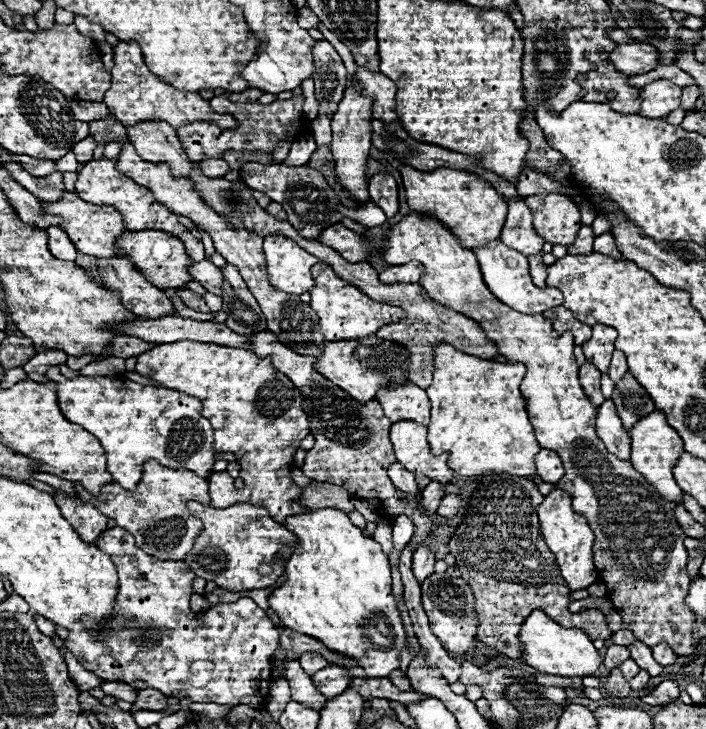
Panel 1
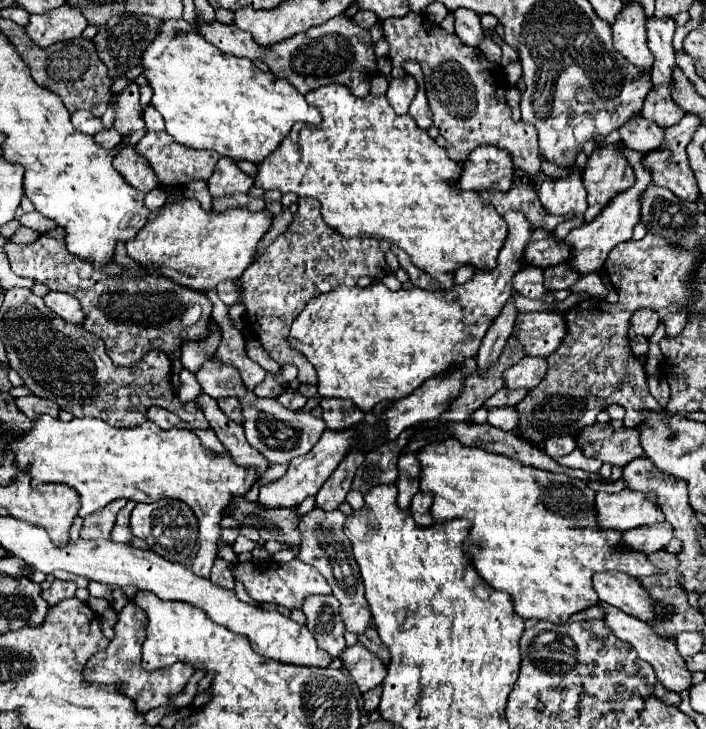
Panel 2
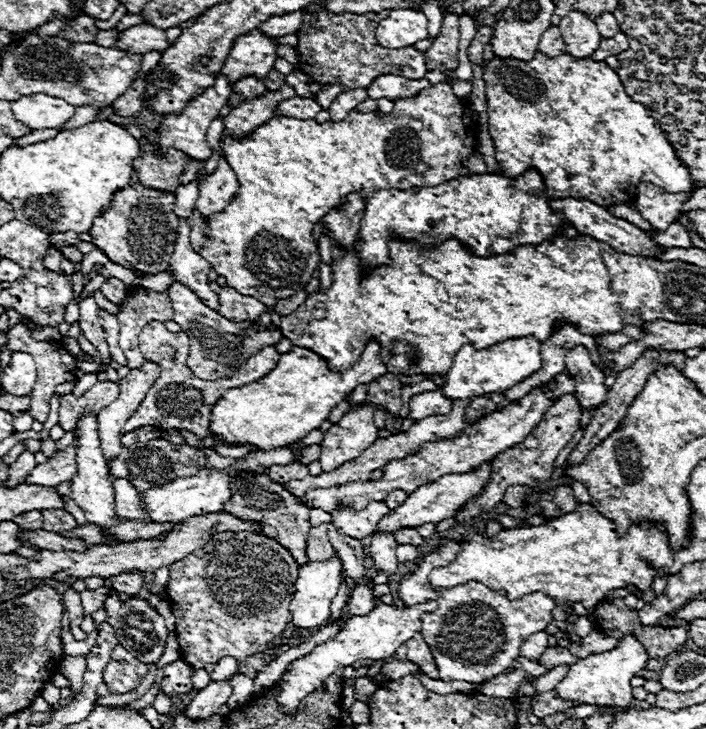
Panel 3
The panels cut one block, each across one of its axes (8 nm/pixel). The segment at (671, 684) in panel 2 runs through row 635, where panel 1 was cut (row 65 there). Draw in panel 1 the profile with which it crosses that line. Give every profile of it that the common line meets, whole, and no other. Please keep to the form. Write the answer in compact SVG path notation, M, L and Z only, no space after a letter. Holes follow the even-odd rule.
M618 44L610 52L610 62L626 76L638 76L658 66L658 50L650 44Z

